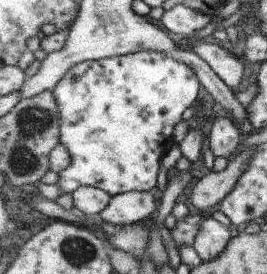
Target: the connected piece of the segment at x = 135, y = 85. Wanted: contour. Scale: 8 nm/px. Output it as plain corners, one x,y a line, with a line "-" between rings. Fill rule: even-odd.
156,51
137,52
76,65
54,88
63,121
61,144
71,152
73,163
61,173
56,185
66,193
80,186
104,189
112,196
128,191
151,191
158,184
160,164
173,145
175,128
189,106
196,104
201,82
193,67

